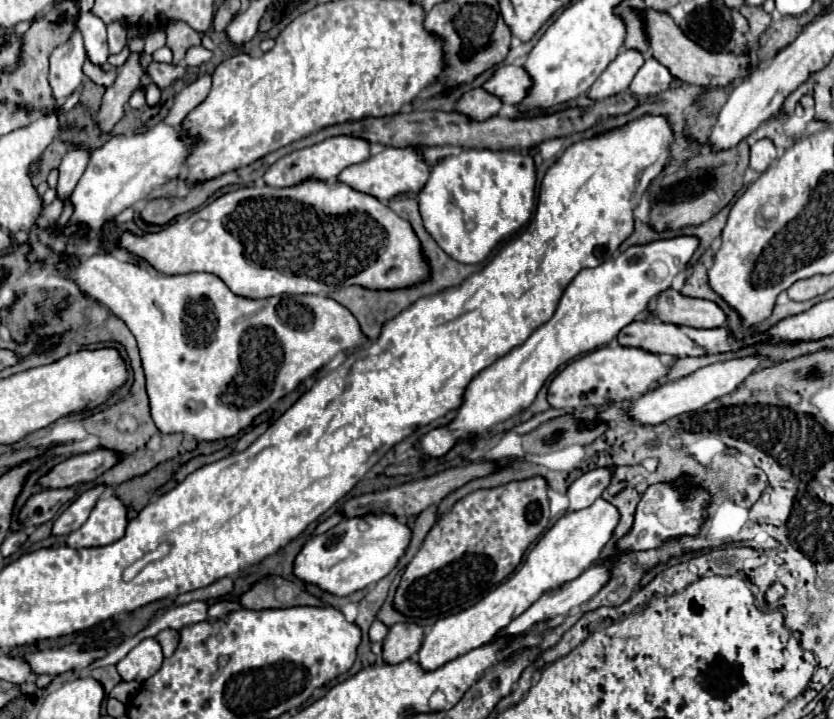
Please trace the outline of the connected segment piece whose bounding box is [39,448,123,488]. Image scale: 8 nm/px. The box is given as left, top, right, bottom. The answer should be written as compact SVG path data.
M97 448L87 454L73 456L61 464L57 464L47 476L43 476L39 482L49 488L67 488L75 484L93 482L103 472L113 468L121 462L121 454L109 448Z

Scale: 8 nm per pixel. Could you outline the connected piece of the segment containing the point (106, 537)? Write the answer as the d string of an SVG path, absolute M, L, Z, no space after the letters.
M107 494L97 500L87 522L67 536L73 548L105 546L123 538L127 526L127 510L119 498Z

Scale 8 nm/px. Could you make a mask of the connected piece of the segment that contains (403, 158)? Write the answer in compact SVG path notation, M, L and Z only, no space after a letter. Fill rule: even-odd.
M387 146L383 152L379 152L377 156L371 156L369 160L349 166L345 168L337 178L343 184L349 184L351 188L357 188L361 192L367 192L379 200L389 200L397 194L403 192L419 192L425 184L425 180L429 178L429 166L427 162L421 158L421 152L425 148L417 148L417 146L405 146L405 148L393 148Z

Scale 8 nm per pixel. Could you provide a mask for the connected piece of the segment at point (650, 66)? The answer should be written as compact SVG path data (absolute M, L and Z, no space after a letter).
M647 56L641 70L635 74L629 90L633 94L637 94L639 98L655 96L655 94L661 94L661 92L669 90L671 78L673 78L671 72L659 60L655 60L653 56Z

